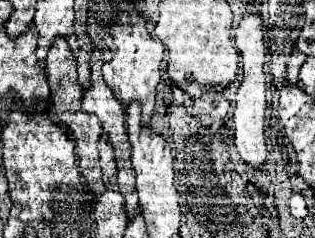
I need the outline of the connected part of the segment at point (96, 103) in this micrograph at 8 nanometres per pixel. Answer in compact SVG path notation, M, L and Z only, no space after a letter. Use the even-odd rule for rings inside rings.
M97 49L93 51L91 55L91 87L85 91L83 95L83 109L97 115L99 121L103 123L103 131L107 135L107 139L111 141L113 149L115 149L115 159L117 159L117 183L119 183L119 189L127 201L127 217L133 219L137 213L137 205L139 205L139 199L137 199L137 193L135 193L135 171L131 167L131 143L129 143L129 137L127 137L127 129L125 129L125 109L121 105L121 101L117 101L113 89L105 83L103 75L101 75L101 67L105 61L109 61L111 55L109 55L109 49Z

